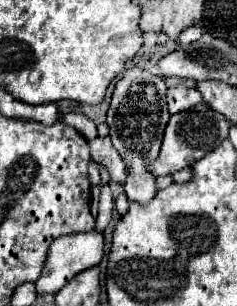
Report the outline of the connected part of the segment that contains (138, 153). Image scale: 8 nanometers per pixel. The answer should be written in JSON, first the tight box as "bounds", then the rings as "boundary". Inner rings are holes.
{"bounds":[106,66,170,204],"boundary":[[[138,66],[128,68],[124,76],[116,82],[106,124],[110,128],[110,138],[114,148],[118,150],[120,158],[126,162],[128,178],[124,182],[124,194],[130,202],[148,204],[158,192],[156,178],[150,174],[148,168],[158,158],[168,120],[170,120],[170,112],[166,104],[164,80],[160,76],[150,74],[148,70],[140,70]]]}

